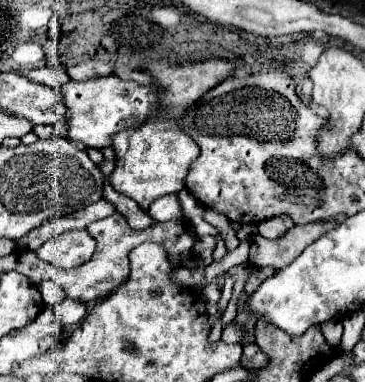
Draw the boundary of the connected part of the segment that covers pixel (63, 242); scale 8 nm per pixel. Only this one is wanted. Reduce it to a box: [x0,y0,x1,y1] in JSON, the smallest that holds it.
[36,229,96,269]

